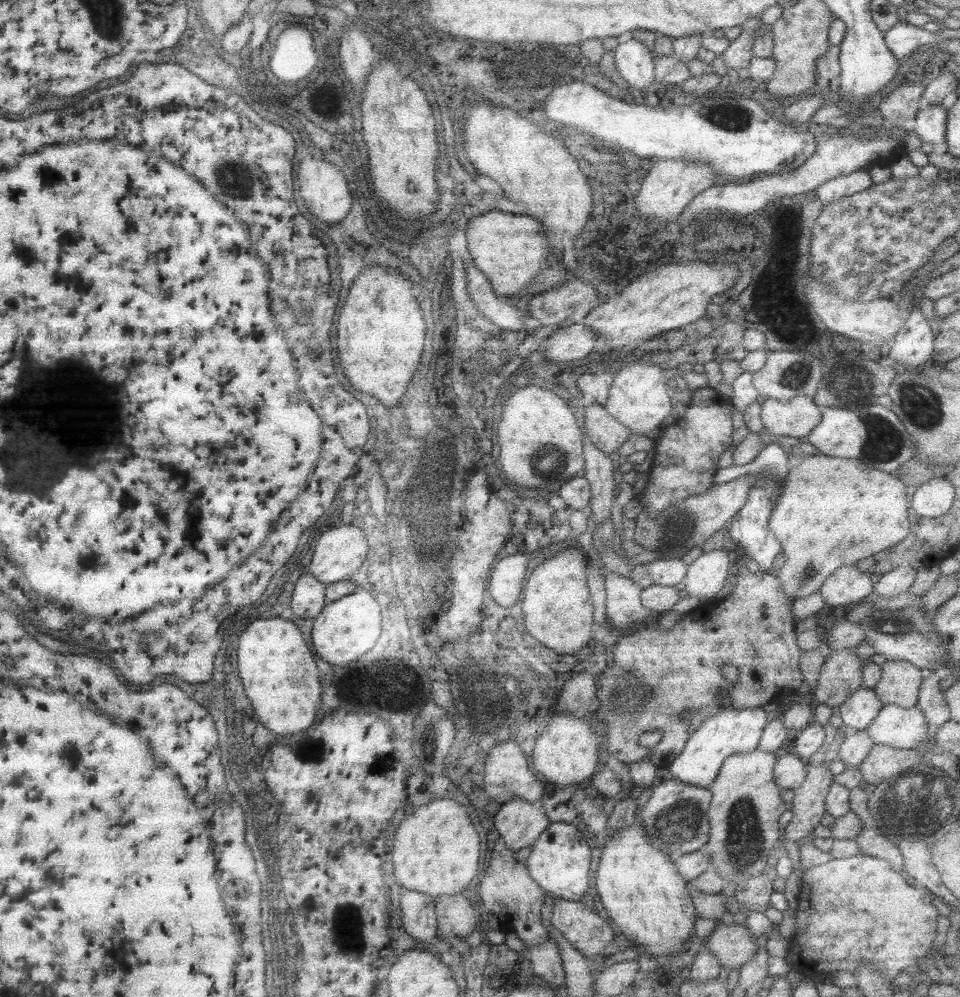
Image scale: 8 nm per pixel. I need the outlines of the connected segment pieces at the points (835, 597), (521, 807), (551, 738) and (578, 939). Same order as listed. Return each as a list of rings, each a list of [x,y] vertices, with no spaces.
[[[846,564],[832,572],[820,586],[819,593],[824,604],[843,606],[849,602],[858,602],[872,592],[869,574],[859,572],[854,565]]]
[[[519,797],[502,803],[492,819],[504,848],[513,854],[531,847],[537,835],[550,823],[539,804]]]
[[[560,712],[554,714],[537,736],[531,754],[531,768],[542,782],[555,786],[587,786],[587,781],[598,769],[597,743],[599,741],[597,725]]]
[[[553,898],[549,900],[549,904],[550,925],[583,956],[601,954],[607,942],[613,938],[609,924],[593,910],[585,908],[586,900],[569,901]]]

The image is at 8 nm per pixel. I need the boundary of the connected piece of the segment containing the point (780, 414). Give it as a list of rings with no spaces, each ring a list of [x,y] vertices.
[[[798,395],[789,401],[761,399],[760,421],[765,434],[775,439],[807,437],[820,421],[820,408],[807,396]]]

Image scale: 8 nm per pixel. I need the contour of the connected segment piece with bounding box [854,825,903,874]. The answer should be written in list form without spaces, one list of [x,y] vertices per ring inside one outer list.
[[[872,825],[861,828],[854,840],[855,844],[857,844],[857,849],[864,856],[883,860],[893,871],[902,874],[903,858],[901,853],[899,853],[891,839],[879,834],[879,831]]]

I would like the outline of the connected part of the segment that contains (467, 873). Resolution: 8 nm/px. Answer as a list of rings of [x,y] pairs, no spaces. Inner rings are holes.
[[[435,800],[431,804],[425,804],[416,808],[395,830],[393,844],[390,848],[390,861],[393,867],[391,876],[401,890],[410,890],[424,894],[431,899],[438,896],[451,896],[460,892],[471,892],[479,871],[479,836],[467,817],[465,807],[454,800]]]

